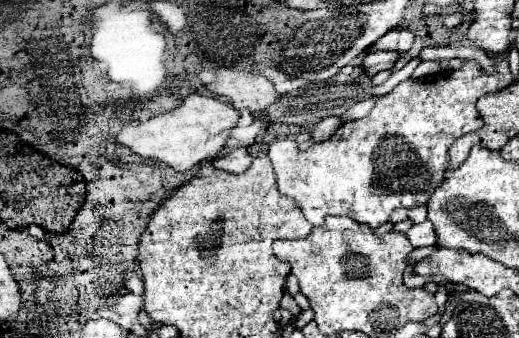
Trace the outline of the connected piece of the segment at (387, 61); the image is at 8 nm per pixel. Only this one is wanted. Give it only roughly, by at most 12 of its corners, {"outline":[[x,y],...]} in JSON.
{"outline":[[377,50],[367,54],[363,70],[377,74],[399,60],[399,50]]}

